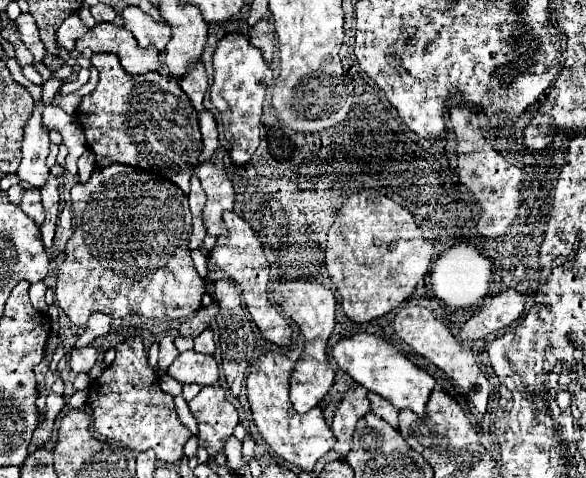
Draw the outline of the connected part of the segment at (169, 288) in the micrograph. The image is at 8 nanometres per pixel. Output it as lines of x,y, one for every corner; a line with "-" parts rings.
130,165
94,167
86,183
72,187
72,211
74,235
66,243
66,261
58,269
54,293
56,303
74,325
86,327
92,313
104,313
114,319
136,313
170,321
188,317
200,307
204,279
196,273
190,257
188,239
192,219
188,199
180,187
160,175
138,171

